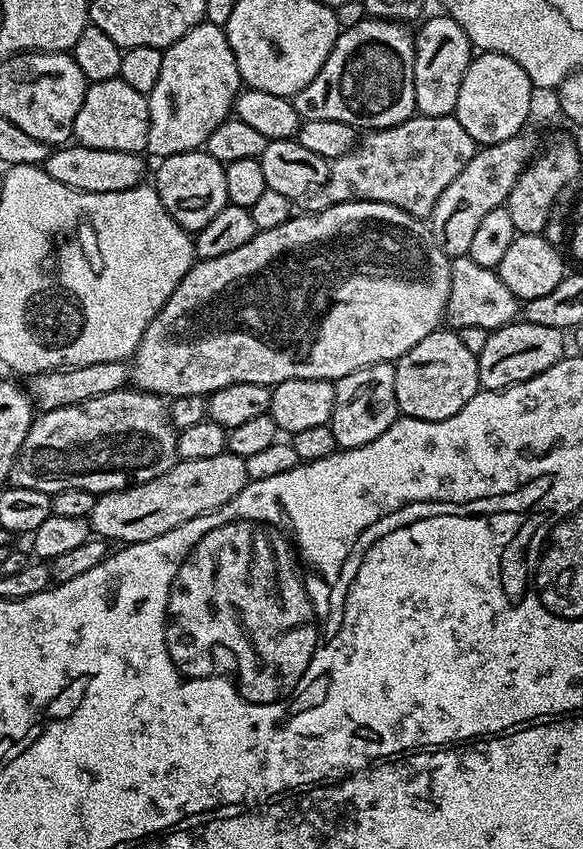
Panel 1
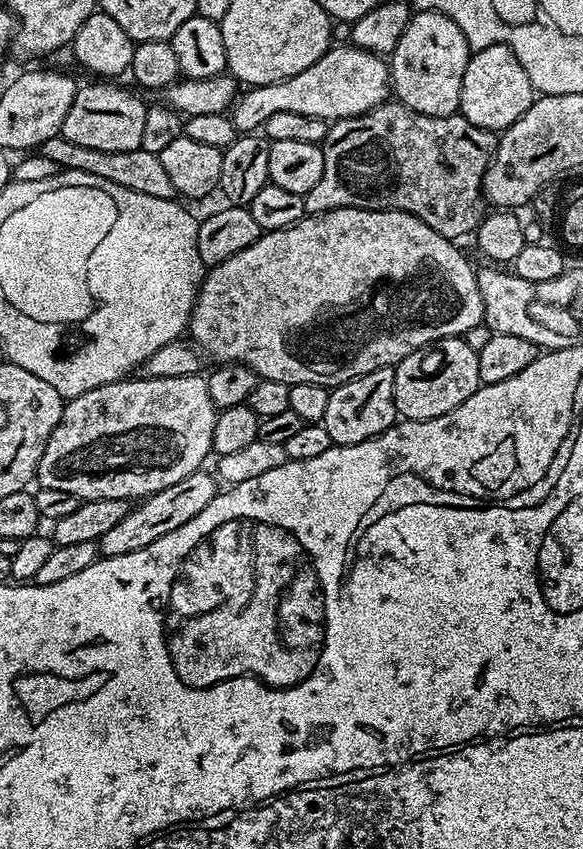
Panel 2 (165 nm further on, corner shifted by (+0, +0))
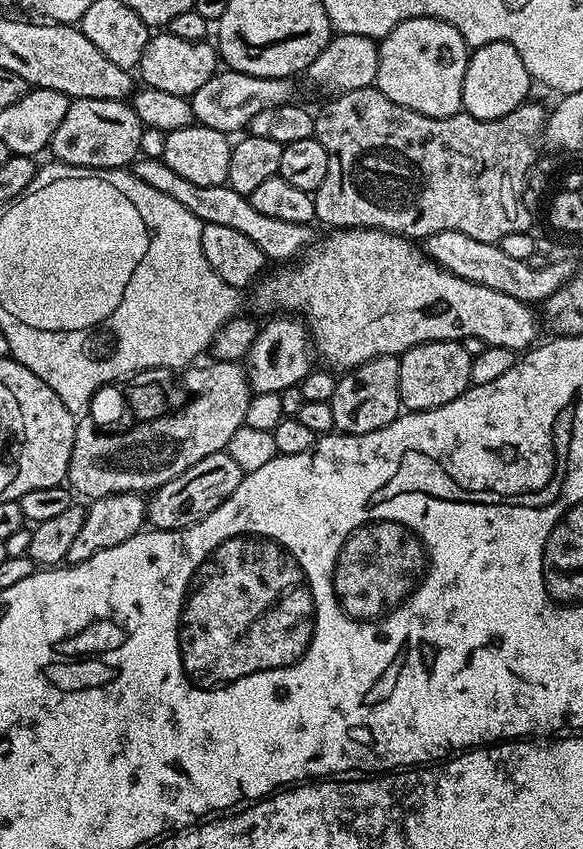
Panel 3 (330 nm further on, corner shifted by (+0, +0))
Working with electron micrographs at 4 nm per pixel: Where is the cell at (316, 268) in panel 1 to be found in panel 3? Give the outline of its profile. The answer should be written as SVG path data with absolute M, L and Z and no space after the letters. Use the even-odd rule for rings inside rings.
M338 228L327 233L308 245L302 255L295 262L285 263L283 266L276 266L272 273L261 275L251 289L252 300L260 312L267 314L295 314L303 319L312 342L315 355L320 356L329 369L343 374L351 372L359 364L370 362L379 356L400 356L406 350L410 350L415 344L425 344L431 340L459 340L463 341L467 336L482 338L493 348L511 348L513 350L527 350L537 343L536 337L536 316L533 305L524 304L518 298L510 298L510 294L502 294L498 290L490 290L486 286L478 286L474 282L466 282L466 278L458 278L440 268L434 263L424 251L423 247L417 246L406 236L395 236L392 232L384 232L380 228Z

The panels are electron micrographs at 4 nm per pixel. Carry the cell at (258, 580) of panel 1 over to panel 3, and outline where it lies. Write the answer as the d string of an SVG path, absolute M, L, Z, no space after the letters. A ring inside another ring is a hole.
M235 536L215 548L192 575L188 595L184 598L184 608L180 611L180 661L188 679L197 685L223 686L246 674L265 672L271 668L285 668L294 666L294 662L302 662L306 650L316 644L316 628L320 628L320 604L316 600L316 588L312 588L312 576L308 576L308 568L304 568L304 560L295 560L291 552L287 552L277 540L267 536Z

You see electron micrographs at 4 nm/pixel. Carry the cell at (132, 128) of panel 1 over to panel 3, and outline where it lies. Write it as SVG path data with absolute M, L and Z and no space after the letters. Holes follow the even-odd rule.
M72 100L66 118L54 130L50 145L55 159L75 168L127 169L140 156L140 143L144 133L138 114L131 103L122 100Z

